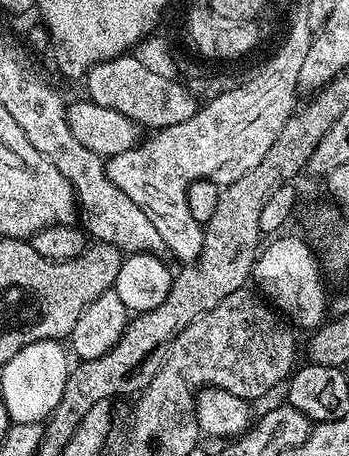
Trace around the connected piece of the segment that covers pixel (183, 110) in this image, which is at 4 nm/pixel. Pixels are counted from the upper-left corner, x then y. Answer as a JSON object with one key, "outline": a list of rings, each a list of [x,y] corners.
{"outline":[[[127,52],[119,58],[104,60],[96,64],[84,75],[86,81],[85,97],[89,101],[100,104],[100,108],[112,108],[120,112],[120,116],[128,116],[128,120],[137,122],[139,127],[147,131],[163,130],[172,124],[184,124],[195,112],[200,102],[185,85],[168,76],[156,76],[149,68],[144,68],[133,53]]]}

